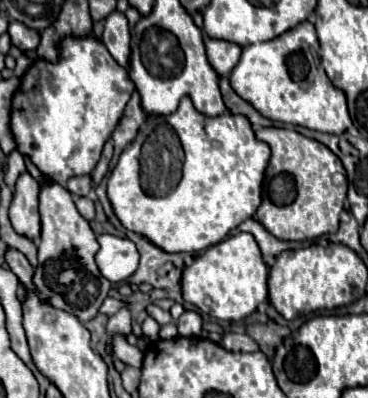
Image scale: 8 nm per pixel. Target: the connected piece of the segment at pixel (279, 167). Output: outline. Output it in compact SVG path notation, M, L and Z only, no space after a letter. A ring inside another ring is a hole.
M263 127L255 131L255 137L271 147L269 165L273 167L275 175L289 173L297 183L297 197L291 205L277 207L265 197L255 213L255 219L259 219L259 223L263 223L263 227L281 241L303 241L321 237L325 233L335 233L347 197L347 173L337 155L329 147L323 147L323 143L307 139L291 129Z

